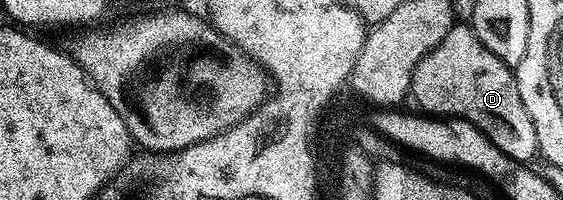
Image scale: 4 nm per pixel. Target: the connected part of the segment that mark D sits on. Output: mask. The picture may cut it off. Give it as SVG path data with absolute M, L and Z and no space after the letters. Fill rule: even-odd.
M454 24L439 46L419 61L419 65L412 73L410 96L417 101L420 106L418 108L426 114L465 119L474 124L496 147L503 149L503 153L507 153L515 161L529 163L532 155L538 154L535 125L531 125L531 117L527 117L527 109L523 109L514 70L484 47L472 26L468 24Z

